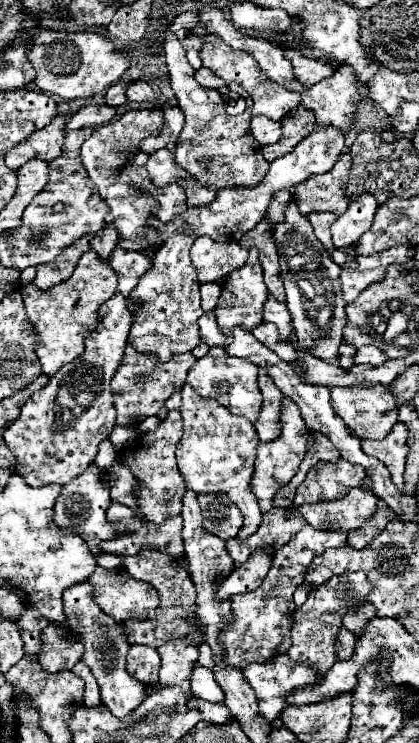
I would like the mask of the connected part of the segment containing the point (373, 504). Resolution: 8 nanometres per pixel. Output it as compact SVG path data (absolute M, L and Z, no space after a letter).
M352 488L342 500L318 502L318 504L304 504L292 508L294 512L302 514L308 524L314 528L334 528L342 532L350 532L362 526L370 516L374 516L378 502L382 498L376 496L368 488Z

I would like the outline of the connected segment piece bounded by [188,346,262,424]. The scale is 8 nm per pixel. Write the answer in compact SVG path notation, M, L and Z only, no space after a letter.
M210 348L212 352L208 352L204 358L200 358L188 372L188 384L192 384L192 388L204 396L204 398L216 398L222 406L228 406L228 410L232 414L238 416L246 416L248 420L252 420L252 424L258 420L258 412L260 412L260 404L262 404L262 394L258 390L256 378L258 378L258 366L254 366L250 360L244 358L234 358L228 356L224 352L224 348L216 348L218 354L214 354L214 348Z

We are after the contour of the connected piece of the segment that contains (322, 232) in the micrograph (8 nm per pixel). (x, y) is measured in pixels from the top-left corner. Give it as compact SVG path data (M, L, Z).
M310 212L310 214L308 214L308 220L312 222L316 236L322 240L322 244L328 252L334 250L330 227L331 224L335 222L336 218L337 216L332 212Z

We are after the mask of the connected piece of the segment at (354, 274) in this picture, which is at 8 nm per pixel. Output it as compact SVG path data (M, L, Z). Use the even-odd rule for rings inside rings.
M342 268L340 282L342 282L342 298L344 298L344 302L356 300L358 294L366 286L382 280L384 278L384 272L386 272L386 268L374 268L374 270L364 270L364 272Z

